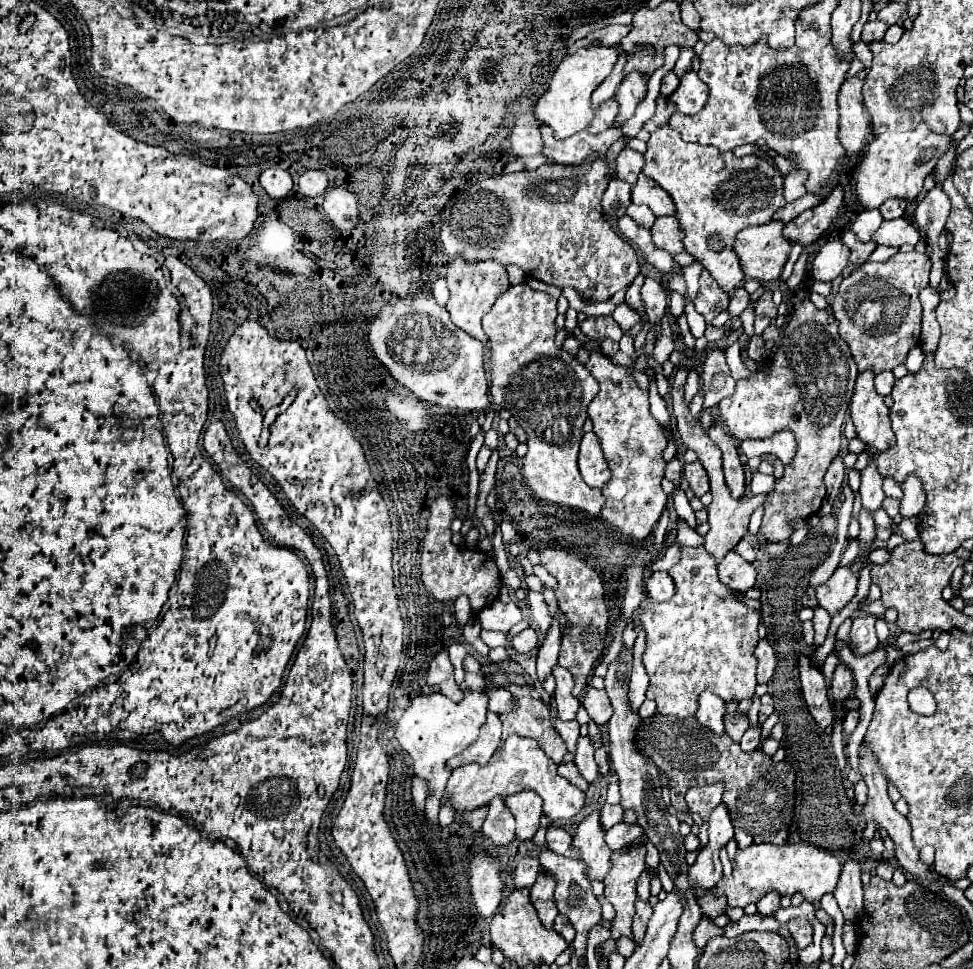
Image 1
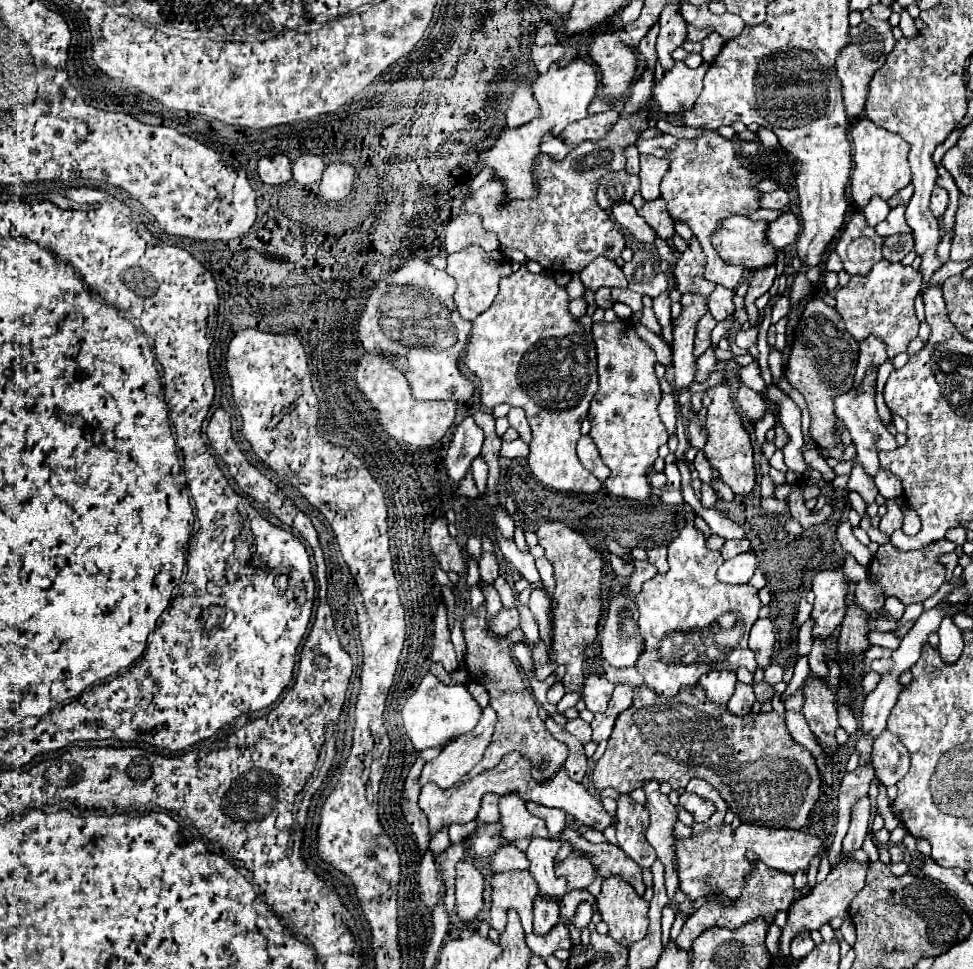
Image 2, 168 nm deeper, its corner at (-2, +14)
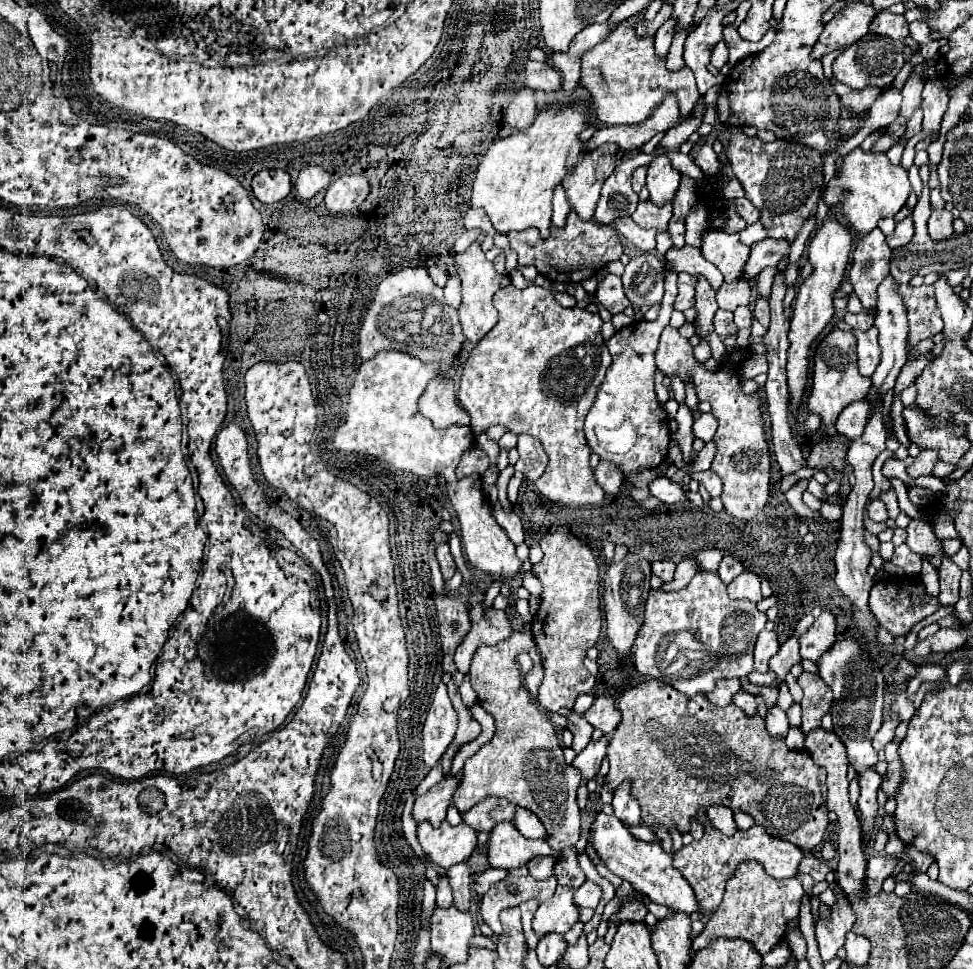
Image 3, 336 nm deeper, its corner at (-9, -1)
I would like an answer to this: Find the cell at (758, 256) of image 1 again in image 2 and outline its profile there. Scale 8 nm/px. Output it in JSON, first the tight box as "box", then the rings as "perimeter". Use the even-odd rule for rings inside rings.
{"box":[711,216,777,270],"perimeter":[[[727,216],[721,228],[713,232],[711,244],[727,264],[741,264],[759,270],[775,262],[777,252],[767,246],[767,222],[755,222],[747,216]]]}

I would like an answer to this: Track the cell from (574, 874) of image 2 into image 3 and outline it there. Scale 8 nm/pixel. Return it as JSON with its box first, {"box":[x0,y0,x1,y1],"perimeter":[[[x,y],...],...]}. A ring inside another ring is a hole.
{"box":[532,887,580,937],"perimeter":[[[556,887],[554,897],[548,903],[538,905],[532,927],[538,937],[546,933],[564,935],[580,917],[580,907],[574,903],[574,887]]]}

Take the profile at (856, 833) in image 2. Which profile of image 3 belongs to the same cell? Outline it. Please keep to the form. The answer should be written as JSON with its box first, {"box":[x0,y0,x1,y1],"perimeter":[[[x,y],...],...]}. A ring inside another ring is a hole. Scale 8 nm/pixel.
{"box":[818,637,884,835],"perimeter":[[[846,637],[836,641],[836,645],[826,651],[818,663],[820,677],[826,681],[826,685],[834,691],[834,705],[832,705],[832,719],[834,719],[834,733],[842,739],[848,751],[850,763],[860,773],[860,799],[858,799],[858,819],[866,835],[872,835],[874,823],[876,823],[876,811],[878,801],[876,793],[880,789],[882,777],[870,769],[876,765],[878,755],[872,747],[872,737],[882,725],[882,705],[884,705],[884,677],[880,673],[880,667],[870,659],[868,651],[864,651],[856,639]]]}

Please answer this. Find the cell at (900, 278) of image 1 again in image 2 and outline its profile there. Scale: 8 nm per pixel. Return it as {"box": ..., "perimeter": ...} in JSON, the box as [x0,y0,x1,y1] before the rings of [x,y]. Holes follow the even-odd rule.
{"box":[837,260,921,358],"perimeter":[[[881,260],[867,276],[853,276],[851,282],[837,290],[837,312],[841,314],[847,332],[857,340],[865,340],[867,336],[875,334],[887,344],[889,358],[907,350],[909,340],[917,336],[919,320],[915,316],[915,298],[919,294],[921,280],[919,272],[911,266],[903,266],[901,262],[887,262]]]}

